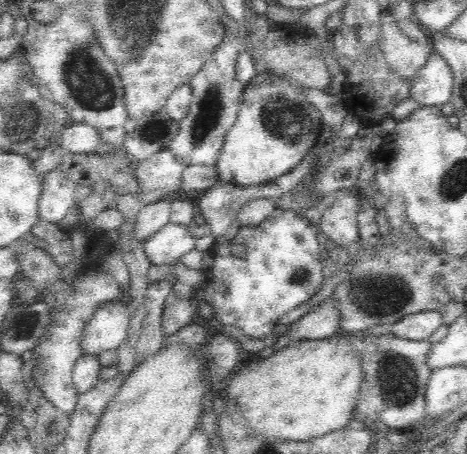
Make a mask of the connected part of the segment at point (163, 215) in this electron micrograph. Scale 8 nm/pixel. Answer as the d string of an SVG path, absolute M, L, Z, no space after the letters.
M169 199L145 205L137 214L132 229L133 238L137 242L143 243L152 234L158 232L164 225L169 223L168 215L170 215L171 208Z

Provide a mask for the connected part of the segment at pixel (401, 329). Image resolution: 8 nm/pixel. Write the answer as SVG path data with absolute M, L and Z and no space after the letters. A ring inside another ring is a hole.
M439 309L415 312L391 324L390 332L401 339L426 340L441 324L443 318Z

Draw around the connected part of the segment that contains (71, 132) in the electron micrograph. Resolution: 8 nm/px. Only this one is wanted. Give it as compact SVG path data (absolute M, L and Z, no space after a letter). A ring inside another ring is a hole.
M69 122L61 132L59 145L69 153L94 153L101 144L98 131L84 123Z

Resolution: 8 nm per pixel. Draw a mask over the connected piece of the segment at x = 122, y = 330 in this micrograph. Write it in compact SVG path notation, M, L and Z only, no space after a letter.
M121 299L98 308L88 320L80 339L83 354L98 356L117 350L126 338L130 321L131 314Z

